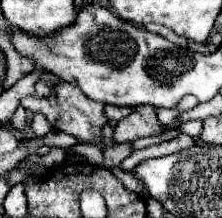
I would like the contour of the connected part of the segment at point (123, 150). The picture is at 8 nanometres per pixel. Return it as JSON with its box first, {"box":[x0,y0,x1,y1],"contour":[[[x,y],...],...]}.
{"box":[103,142,133,166],"contour":[[[127,142],[127,144],[117,144],[117,146],[111,146],[111,148],[105,148],[105,160],[103,164],[105,166],[119,166],[119,160],[123,156],[129,156],[129,152],[133,152],[133,146]]]}

